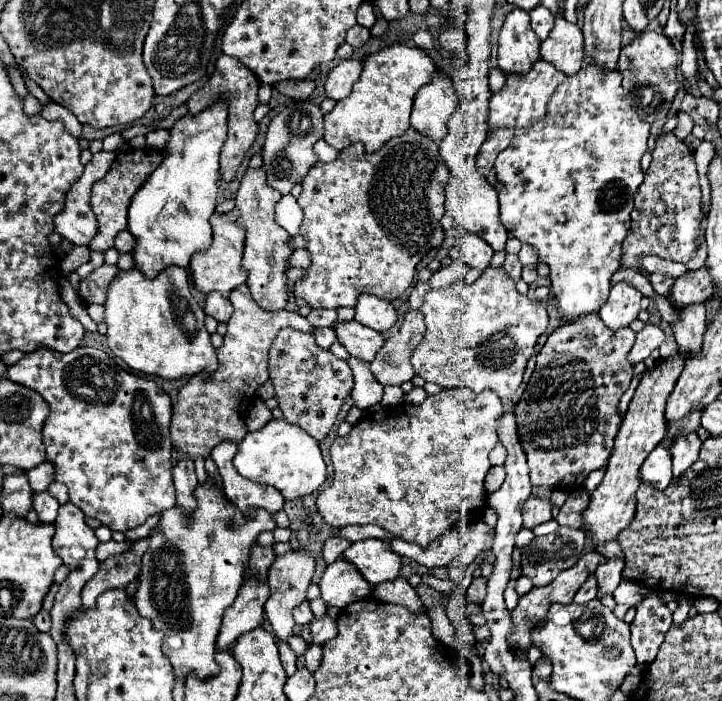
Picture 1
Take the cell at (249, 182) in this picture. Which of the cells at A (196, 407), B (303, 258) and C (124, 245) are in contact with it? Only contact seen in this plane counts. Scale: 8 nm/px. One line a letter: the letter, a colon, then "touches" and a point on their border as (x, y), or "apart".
A: touches (258, 304)
B: touches (290, 258)
C: apart

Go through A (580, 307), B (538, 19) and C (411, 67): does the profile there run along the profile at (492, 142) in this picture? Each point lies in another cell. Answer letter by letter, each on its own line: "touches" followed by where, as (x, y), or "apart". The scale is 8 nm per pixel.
A: touches (505, 149)
B: apart
C: apart

